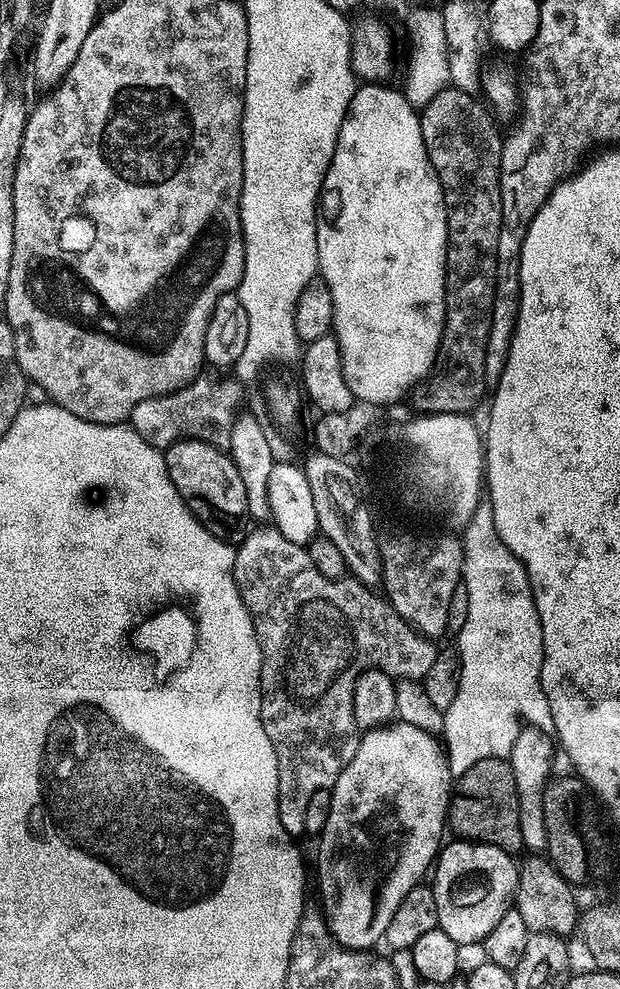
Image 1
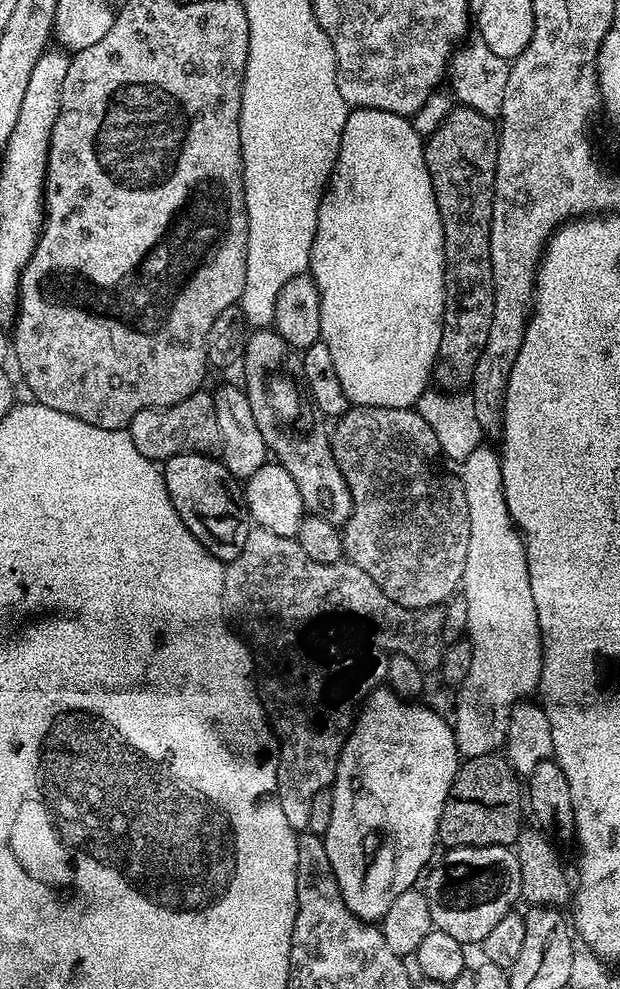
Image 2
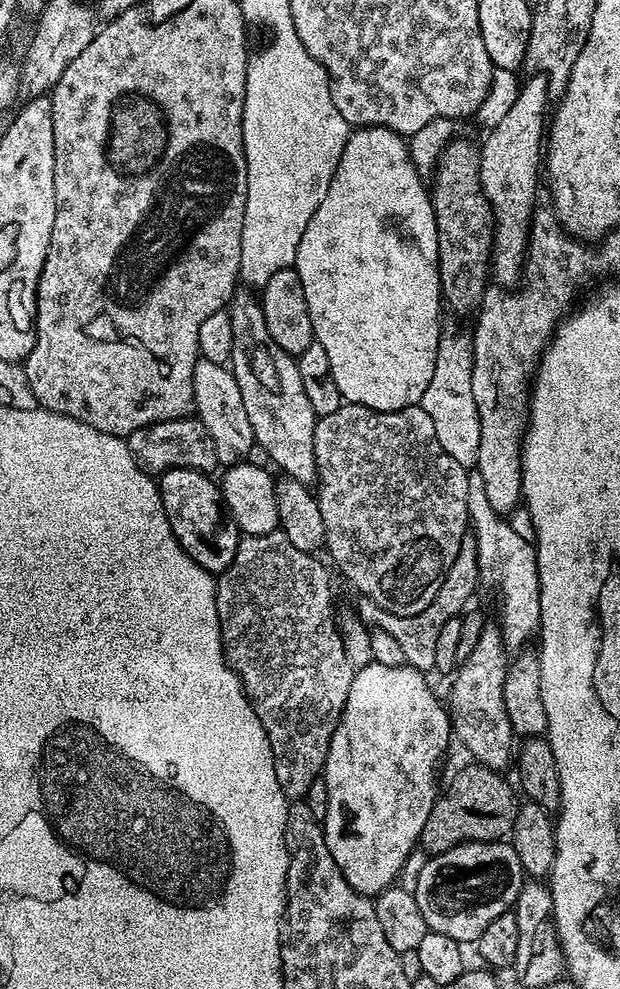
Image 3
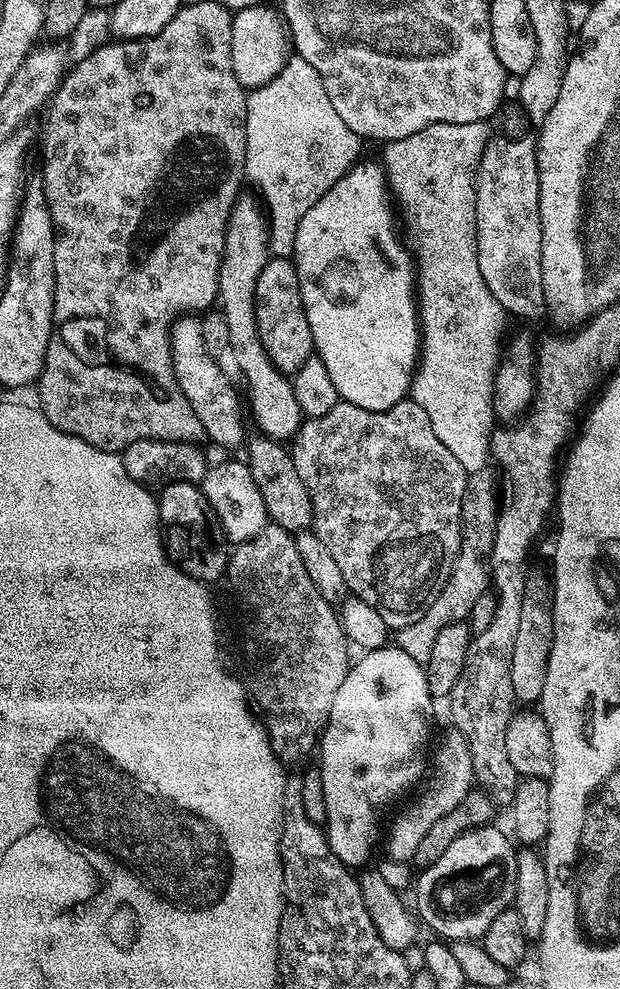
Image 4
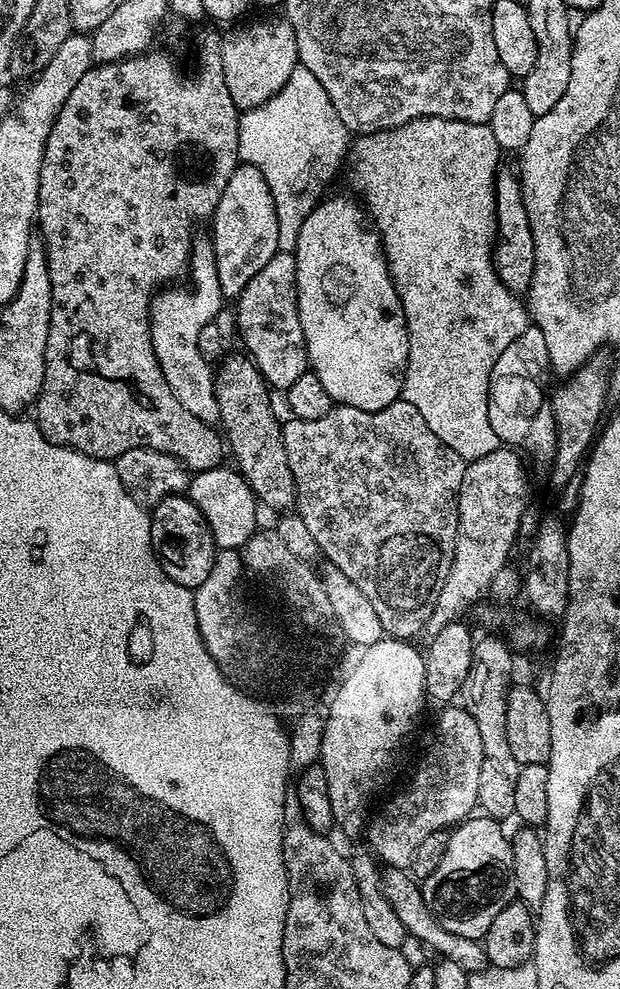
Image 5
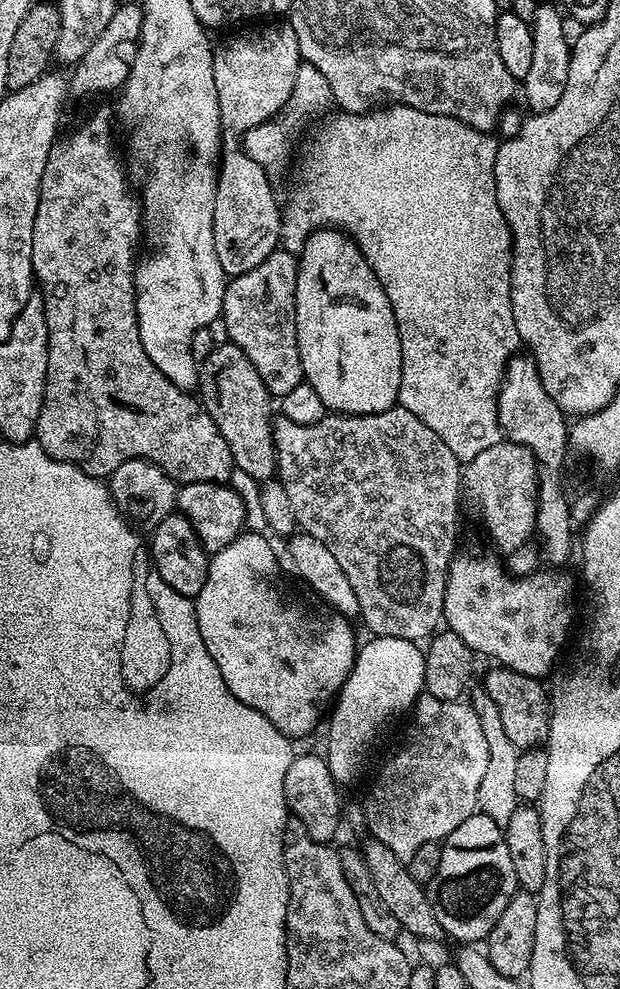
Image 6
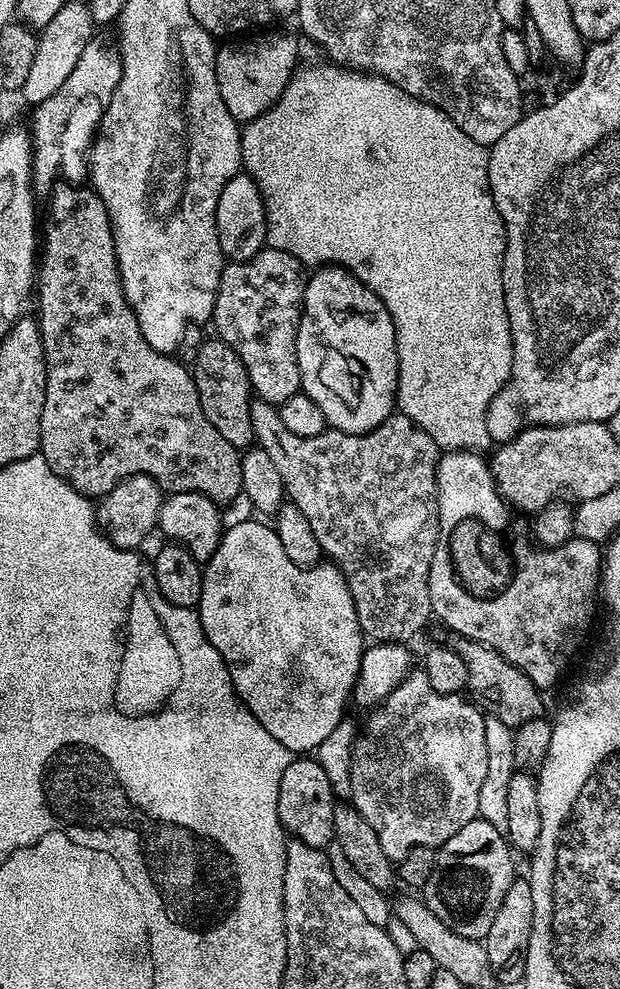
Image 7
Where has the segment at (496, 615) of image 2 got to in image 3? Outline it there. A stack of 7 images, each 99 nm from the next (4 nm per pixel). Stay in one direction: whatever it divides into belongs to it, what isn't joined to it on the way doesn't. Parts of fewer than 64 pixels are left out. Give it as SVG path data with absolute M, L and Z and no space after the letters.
M475 470L468 473L468 519L471 535L476 538L478 566L483 583L493 584L500 595L500 620L498 627L509 649L520 650L528 639L537 635L540 627L540 587L536 545L516 528L507 524L505 517L490 506L482 474Z

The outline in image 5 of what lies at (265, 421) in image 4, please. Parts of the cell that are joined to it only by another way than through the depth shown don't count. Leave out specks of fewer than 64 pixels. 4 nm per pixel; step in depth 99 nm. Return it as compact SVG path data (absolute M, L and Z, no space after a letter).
M241 163L240 167L230 174L230 182L226 182L226 190L222 192L222 198L218 200L218 206L210 217L212 233L210 239L212 249L216 255L216 269L220 279L220 289L226 298L235 298L246 290L246 282L274 258L274 254L280 251L278 246L278 214L274 210L274 198L270 194L270 186L266 186L266 178L262 178L262 170L258 170L252 164Z

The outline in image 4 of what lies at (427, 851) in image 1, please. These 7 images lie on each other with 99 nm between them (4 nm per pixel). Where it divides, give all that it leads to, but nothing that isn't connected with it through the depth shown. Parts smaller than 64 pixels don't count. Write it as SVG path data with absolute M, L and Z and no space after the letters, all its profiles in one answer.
M385 646L375 648L372 652L364 652L361 660L351 665L346 674L346 678L342 682L342 686L338 686L338 694L334 694L334 706L330 706L330 718L328 724L324 727L324 731L320 734L318 741L318 767L322 774L322 791L326 793L326 835L328 837L328 845L333 854L340 861L347 864L349 868L356 870L364 864L372 856L372 851L376 848L376 843L381 843L382 828L380 832L380 819L384 816L384 811L395 802L399 796L404 796L416 783L420 780L420 775L425 775L426 764L420 760L412 760L416 756L416 751L423 746L428 740L428 735L432 732L432 704L434 697L430 694L430 686L426 682L426 674L424 673L424 665L414 662L414 658L410 658L410 654L406 654L398 646Z

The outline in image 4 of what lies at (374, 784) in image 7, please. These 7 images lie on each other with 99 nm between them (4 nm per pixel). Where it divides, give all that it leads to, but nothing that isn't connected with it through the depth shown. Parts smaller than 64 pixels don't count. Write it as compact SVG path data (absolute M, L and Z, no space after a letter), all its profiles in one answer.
M455 730L449 733L449 736L441 742L432 764L430 760L430 776L432 772L433 780L429 782L428 789L393 822L389 832L387 829L386 844L388 840L388 856L392 860L411 862L414 858L414 850L418 850L418 842L422 842L426 830L430 830L430 826L434 826L438 818L450 814L450 810L454 810L454 806L458 806L458 802L462 802L462 798L466 798L466 794L473 791L474 777L466 738Z

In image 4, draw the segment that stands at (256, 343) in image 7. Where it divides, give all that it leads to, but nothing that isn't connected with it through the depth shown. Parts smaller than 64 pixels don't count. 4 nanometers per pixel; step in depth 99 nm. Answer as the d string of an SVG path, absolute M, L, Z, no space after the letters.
M272 256L266 266L262 266L262 274L258 274L258 286L254 290L254 302L258 338L262 338L266 354L270 354L270 362L274 362L274 366L285 374L296 372L306 363L306 358L314 355L314 349L310 322L306 322L306 310L300 297L298 270L289 257Z

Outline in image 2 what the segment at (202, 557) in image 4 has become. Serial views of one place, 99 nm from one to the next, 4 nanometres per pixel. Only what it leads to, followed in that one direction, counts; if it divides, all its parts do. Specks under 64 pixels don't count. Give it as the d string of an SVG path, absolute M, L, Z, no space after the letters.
M178 454L163 461L162 471L170 502L174 502L174 510L178 510L186 530L190 530L190 534L194 534L194 538L198 538L198 542L202 542L202 546L214 554L214 558L225 562L238 558L238 554L242 554L242 545L246 543L250 517L248 509L244 507L241 481L232 476L230 470L226 470L223 459L202 454Z

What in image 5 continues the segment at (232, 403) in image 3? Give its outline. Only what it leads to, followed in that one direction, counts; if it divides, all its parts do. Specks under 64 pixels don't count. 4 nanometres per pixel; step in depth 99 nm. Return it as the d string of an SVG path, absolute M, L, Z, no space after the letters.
M197 239L192 246L190 257L190 273L192 272L192 289L168 288L157 291L152 297L152 306L148 310L150 334L154 342L154 354L158 358L158 366L162 366L162 374L166 374L166 382L170 382L170 390L194 414L196 418L207 424L215 425L220 418L216 401L216 381L214 368L209 360L202 358L198 351L198 333L202 326L213 323L220 312L220 303L226 297L220 289L220 279L216 269L216 255L212 249L211 239Z

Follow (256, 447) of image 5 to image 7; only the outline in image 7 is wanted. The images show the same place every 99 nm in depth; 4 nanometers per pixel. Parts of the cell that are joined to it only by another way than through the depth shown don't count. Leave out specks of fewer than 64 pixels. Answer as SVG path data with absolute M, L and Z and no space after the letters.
M219 338L205 339L195 349L196 365L191 365L192 380L198 390L198 398L202 402L202 410L206 418L210 418L210 426L226 438L236 449L244 450L253 443L252 423L250 422L250 406L254 399L252 383L238 356L231 346Z

